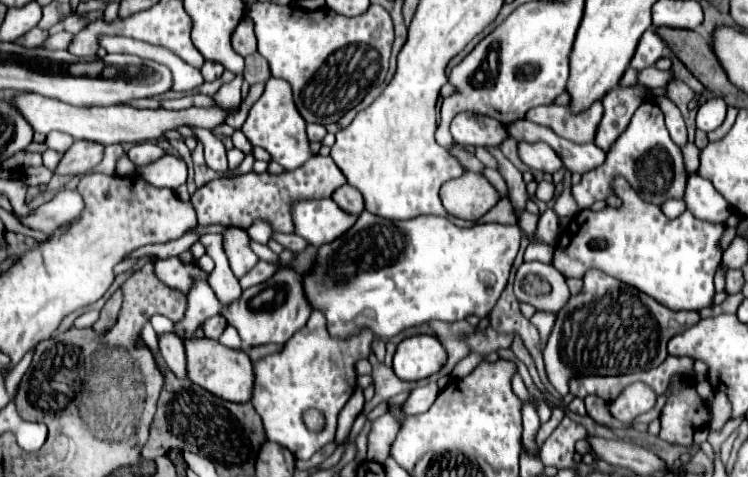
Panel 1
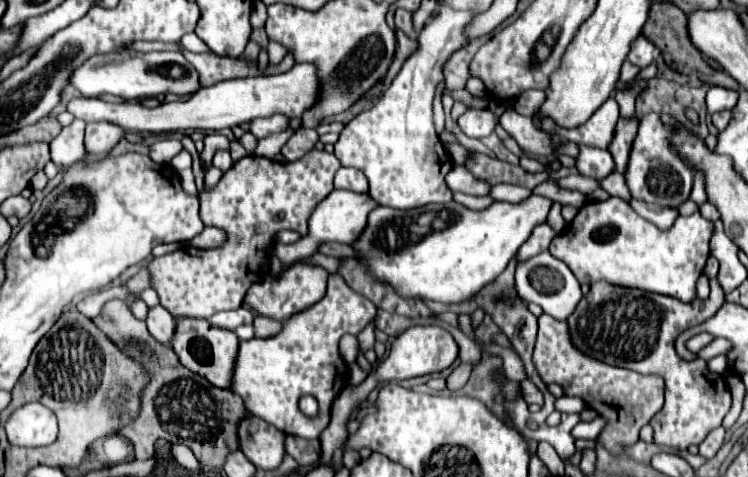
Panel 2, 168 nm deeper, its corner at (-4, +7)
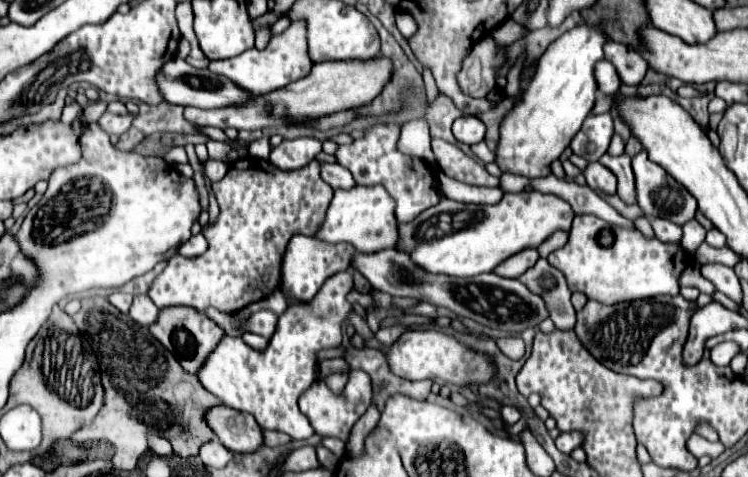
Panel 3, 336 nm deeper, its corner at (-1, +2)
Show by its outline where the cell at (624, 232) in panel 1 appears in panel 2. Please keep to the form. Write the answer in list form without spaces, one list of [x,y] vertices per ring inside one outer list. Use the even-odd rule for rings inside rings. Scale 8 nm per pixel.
[[[610,198],[606,202],[586,202],[578,210],[570,228],[552,240],[550,254],[566,262],[580,284],[594,284],[594,280],[606,280],[624,288],[638,288],[646,292],[674,296],[682,302],[690,302],[696,298],[696,280],[704,272],[704,264],[710,256],[710,236],[712,224],[704,220],[700,212],[692,216],[678,216],[670,230],[660,230],[656,224],[638,216],[622,198]]]

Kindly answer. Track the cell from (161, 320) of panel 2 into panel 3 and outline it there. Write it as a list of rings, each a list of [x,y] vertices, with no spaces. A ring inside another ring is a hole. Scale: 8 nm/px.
[[[135,295],[129,315],[131,315],[139,325],[151,327],[151,325],[157,321],[157,317],[159,317],[159,309],[155,307],[155,303],[153,303],[147,295]]]

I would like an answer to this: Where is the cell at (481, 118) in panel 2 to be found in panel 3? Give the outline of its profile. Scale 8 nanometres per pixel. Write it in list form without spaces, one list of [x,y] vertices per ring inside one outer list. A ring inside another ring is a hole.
[[[459,117],[453,123],[453,135],[461,143],[475,145],[475,143],[483,141],[485,125],[483,125],[483,121],[479,117]]]

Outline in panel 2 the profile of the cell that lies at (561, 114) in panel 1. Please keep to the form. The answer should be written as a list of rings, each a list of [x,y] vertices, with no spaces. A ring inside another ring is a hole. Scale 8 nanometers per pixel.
[[[608,98],[596,112],[578,128],[558,130],[560,136],[574,144],[586,144],[594,148],[608,148],[610,136],[614,136],[614,124],[618,122],[618,104],[614,98]]]

